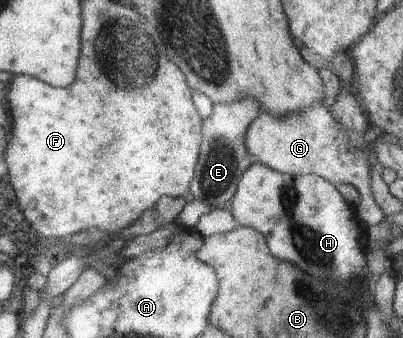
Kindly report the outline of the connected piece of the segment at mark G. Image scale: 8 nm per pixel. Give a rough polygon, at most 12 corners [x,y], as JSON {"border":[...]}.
{"border":[[330,102],[260,116],[246,150],[285,175],[360,193],[365,229],[385,220],[367,143],[350,148]]}

